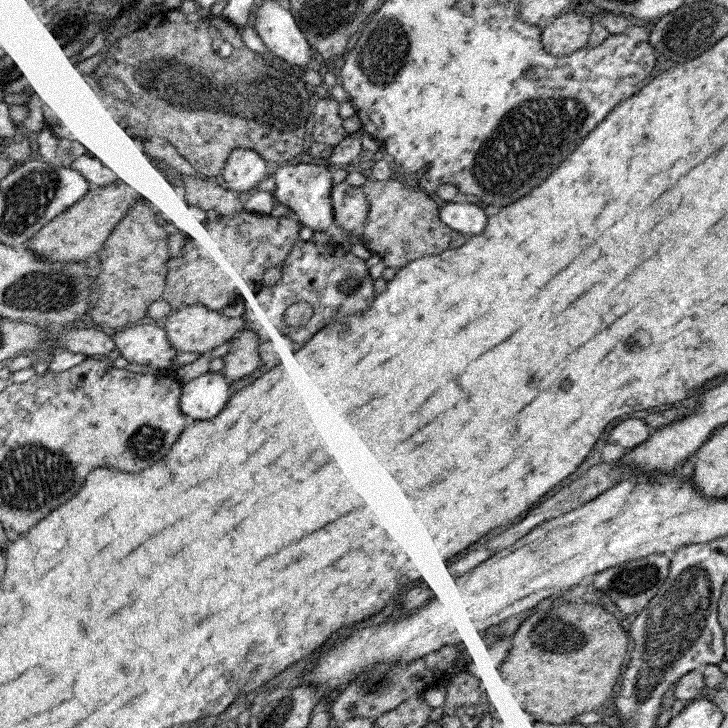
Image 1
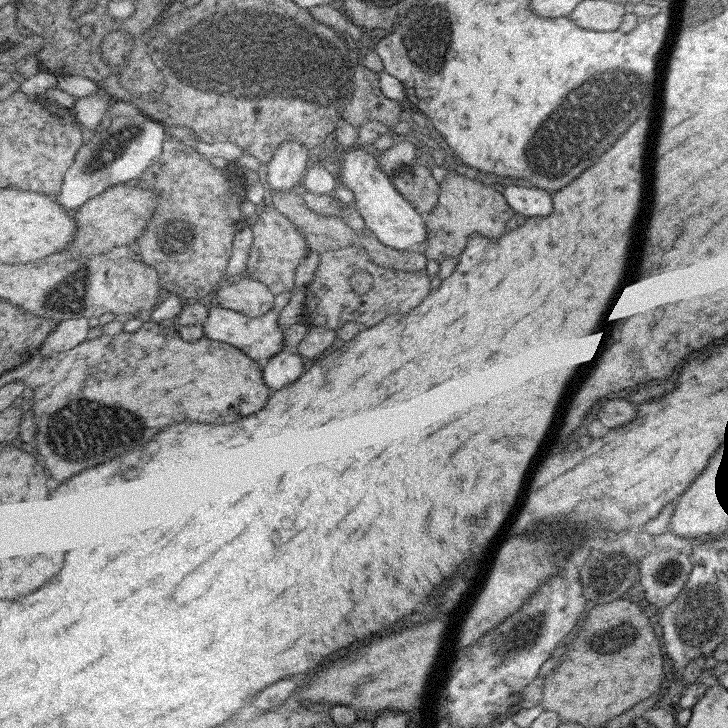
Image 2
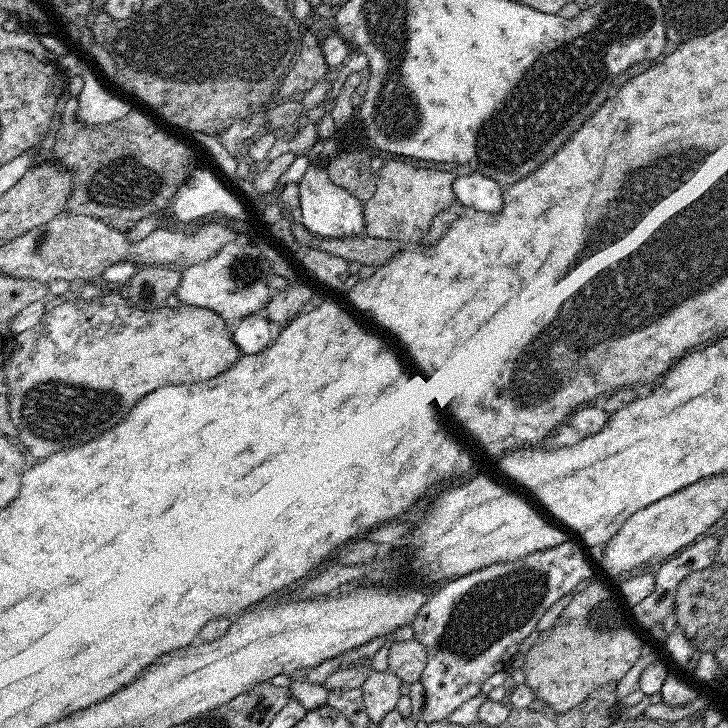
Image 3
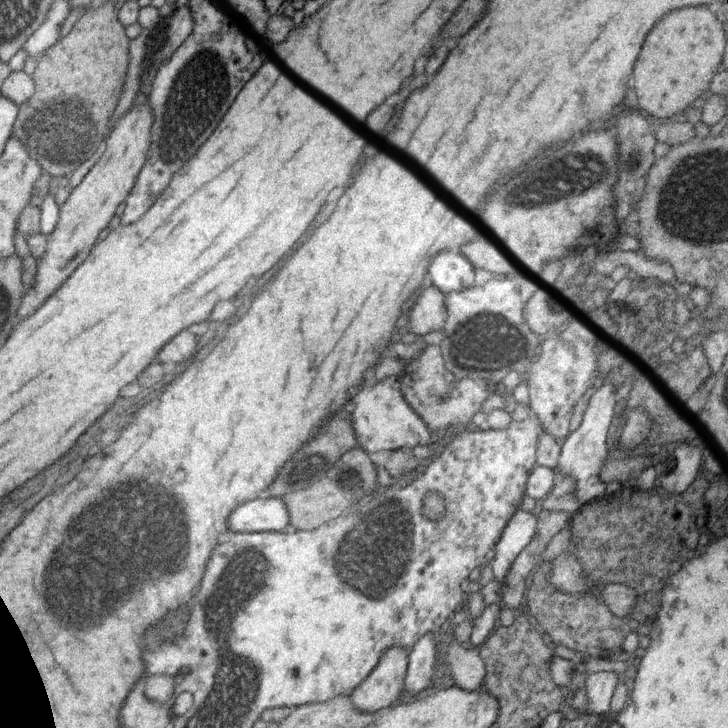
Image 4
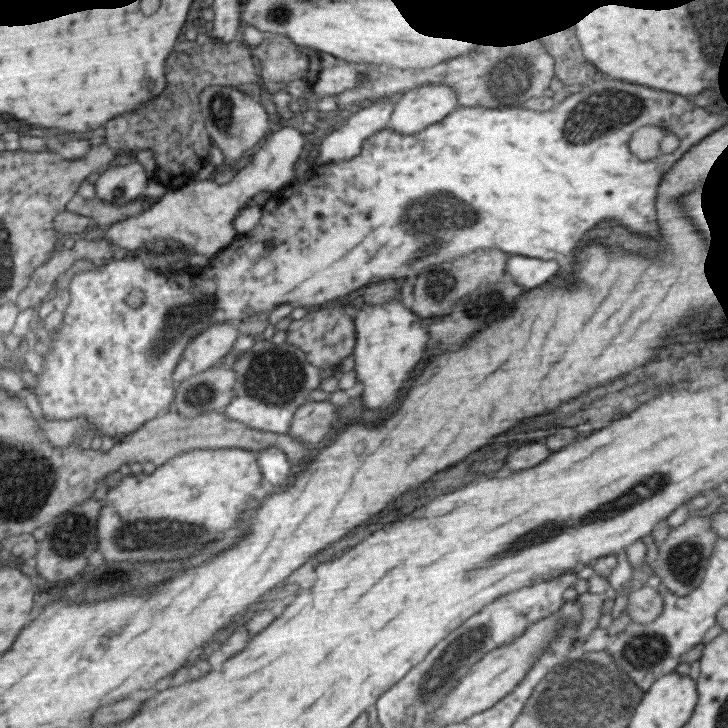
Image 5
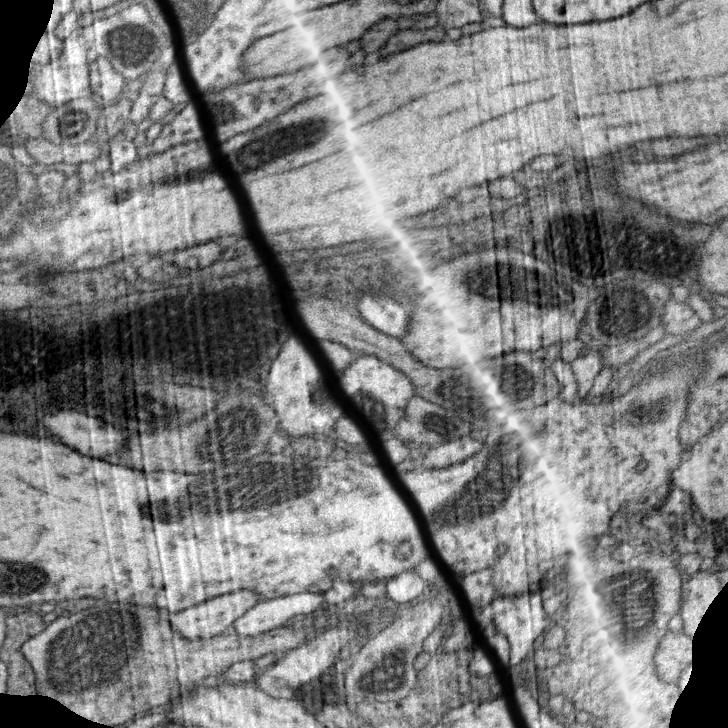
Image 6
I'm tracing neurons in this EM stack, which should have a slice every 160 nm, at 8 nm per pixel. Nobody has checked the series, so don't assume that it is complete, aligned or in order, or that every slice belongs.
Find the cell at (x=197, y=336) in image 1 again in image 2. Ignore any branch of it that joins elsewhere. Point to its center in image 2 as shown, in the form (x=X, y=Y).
(x=250, y=297)

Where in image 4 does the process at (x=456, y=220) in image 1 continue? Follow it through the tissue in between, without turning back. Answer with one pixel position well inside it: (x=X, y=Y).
(x=259, y=514)

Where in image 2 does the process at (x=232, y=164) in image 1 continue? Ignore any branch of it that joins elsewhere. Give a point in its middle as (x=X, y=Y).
(x=289, y=168)

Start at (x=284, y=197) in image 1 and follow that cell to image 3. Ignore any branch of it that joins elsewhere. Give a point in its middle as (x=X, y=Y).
(x=327, y=210)

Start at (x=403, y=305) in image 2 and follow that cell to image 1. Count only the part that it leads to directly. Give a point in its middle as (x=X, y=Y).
(x=338, y=284)

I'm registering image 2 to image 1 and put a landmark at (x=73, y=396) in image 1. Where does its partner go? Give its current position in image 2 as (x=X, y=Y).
(x=145, y=358)

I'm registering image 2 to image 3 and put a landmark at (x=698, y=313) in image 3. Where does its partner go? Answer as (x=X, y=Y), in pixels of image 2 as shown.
(x=699, y=306)

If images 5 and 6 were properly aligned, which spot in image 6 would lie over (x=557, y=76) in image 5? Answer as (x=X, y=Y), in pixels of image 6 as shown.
(x=44, y=630)

